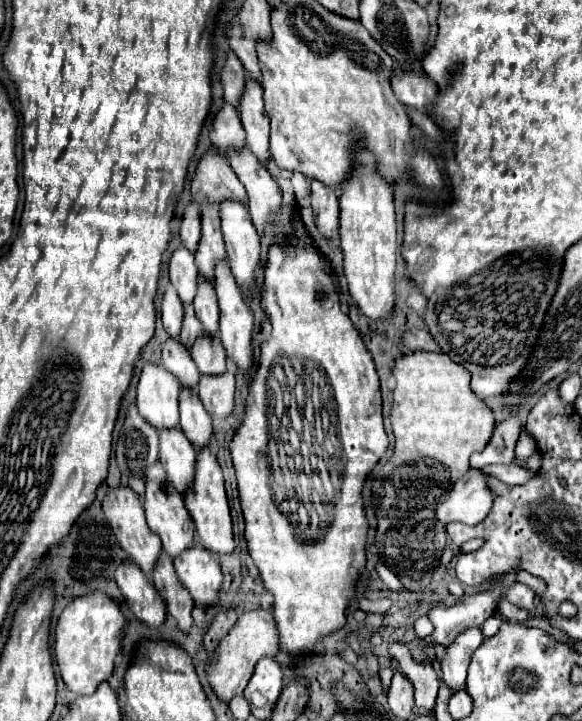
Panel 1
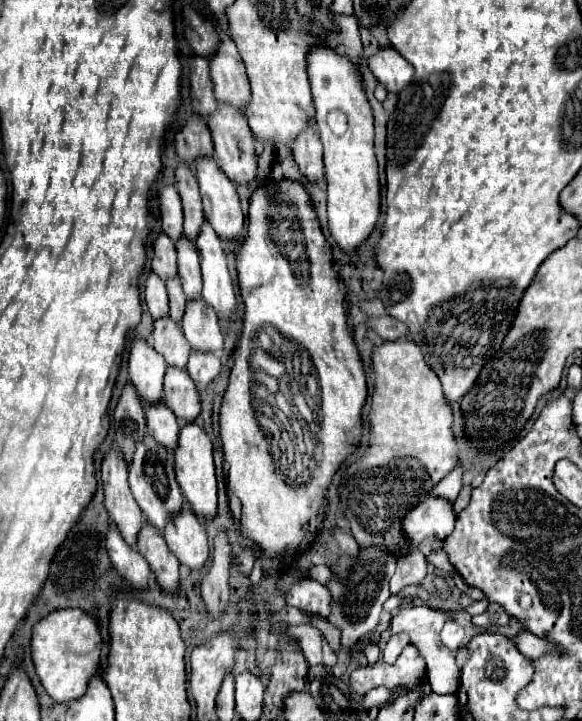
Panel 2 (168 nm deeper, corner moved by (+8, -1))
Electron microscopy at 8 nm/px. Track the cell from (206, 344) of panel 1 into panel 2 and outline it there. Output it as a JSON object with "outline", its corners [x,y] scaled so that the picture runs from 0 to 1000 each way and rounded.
{"outline":[[[347,413],[323,419],[313,458],[323,477],[337,488],[378,488],[385,480],[375,441]]]}

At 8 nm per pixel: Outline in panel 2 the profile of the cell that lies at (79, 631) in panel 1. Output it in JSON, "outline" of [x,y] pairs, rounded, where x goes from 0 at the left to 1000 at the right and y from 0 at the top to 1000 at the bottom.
{"outline":[[[110,843],[72,857],[55,877],[55,913],[62,932],[93,974],[134,971],[172,926],[175,882],[168,863],[141,843]]]}

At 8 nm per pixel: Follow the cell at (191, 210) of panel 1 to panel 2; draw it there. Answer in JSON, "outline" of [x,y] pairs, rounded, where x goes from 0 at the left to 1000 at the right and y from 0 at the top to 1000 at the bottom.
{"outline":[[[282,258],[275,266],[275,291],[278,291],[278,319],[306,336],[316,327],[313,316],[313,277],[306,264],[296,258]]]}

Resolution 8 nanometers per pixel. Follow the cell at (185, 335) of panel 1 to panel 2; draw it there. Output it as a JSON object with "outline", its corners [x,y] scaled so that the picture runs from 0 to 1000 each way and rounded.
{"outline":[[[289,388],[285,399],[289,399],[289,413],[292,413],[292,441],[302,449],[309,449],[313,438],[320,433],[320,411],[313,405],[309,388]]]}

